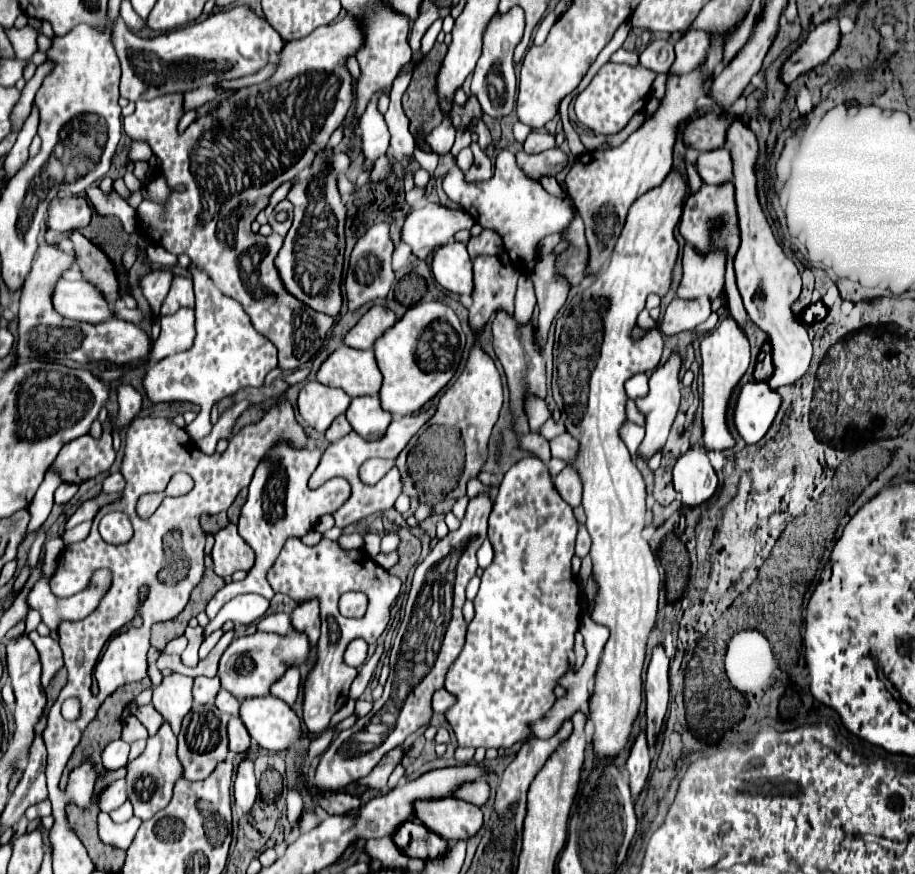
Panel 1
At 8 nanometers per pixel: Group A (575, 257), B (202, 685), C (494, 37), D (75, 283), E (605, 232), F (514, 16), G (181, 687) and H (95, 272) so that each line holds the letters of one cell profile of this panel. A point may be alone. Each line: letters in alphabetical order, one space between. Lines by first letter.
A
B
C F
D
E
G
H

